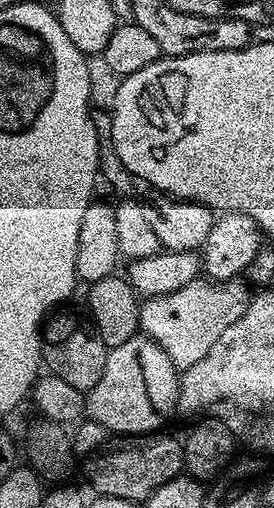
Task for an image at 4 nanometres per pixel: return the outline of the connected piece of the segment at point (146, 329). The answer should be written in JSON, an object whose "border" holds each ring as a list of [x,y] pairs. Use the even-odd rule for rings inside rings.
{"border":[[[199,278],[174,292],[164,292],[143,299],[139,310],[139,329],[145,336],[152,338],[156,346],[164,350],[164,354],[168,354],[175,368],[184,370],[188,366],[196,366],[196,362],[200,362],[200,358],[204,358],[204,354],[212,350],[216,338],[220,338],[220,334],[224,334],[224,330],[228,330],[228,326],[232,326],[232,322],[236,322],[236,318],[240,318],[244,310],[248,310],[252,292],[249,292],[242,283],[241,279],[211,282],[209,279]]]}

